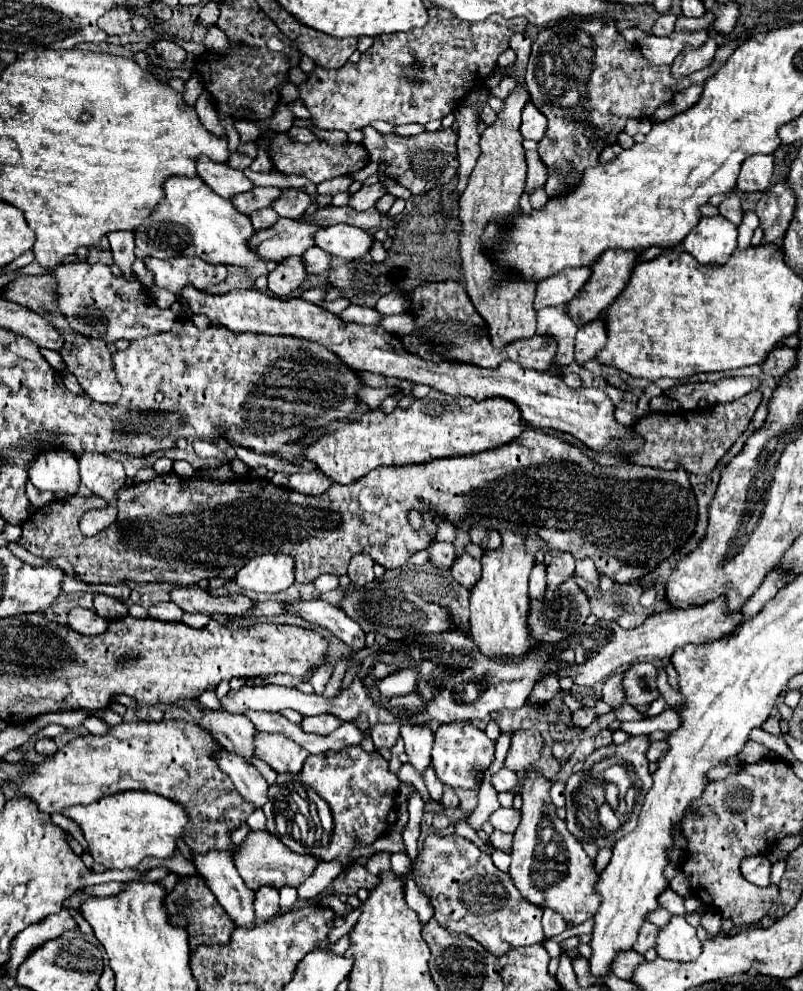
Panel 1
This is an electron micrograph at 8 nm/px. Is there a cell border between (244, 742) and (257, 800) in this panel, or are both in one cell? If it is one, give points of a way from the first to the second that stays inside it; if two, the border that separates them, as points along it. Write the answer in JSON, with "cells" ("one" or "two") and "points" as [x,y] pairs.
{"cells":"two","points":[[223,749],[227,749],[227,752],[235,753],[237,756],[242,756],[247,762],[254,764],[259,774],[270,785]]}

